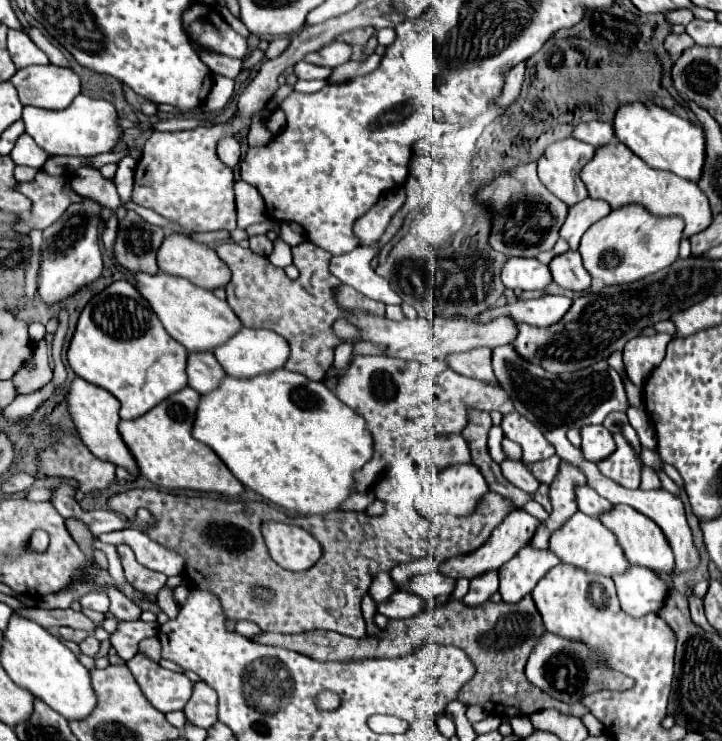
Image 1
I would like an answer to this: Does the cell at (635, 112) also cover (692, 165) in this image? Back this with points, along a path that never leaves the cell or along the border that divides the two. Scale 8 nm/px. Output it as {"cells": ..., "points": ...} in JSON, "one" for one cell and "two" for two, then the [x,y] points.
{"cells":"one","points":[[666,149],[694,156]]}

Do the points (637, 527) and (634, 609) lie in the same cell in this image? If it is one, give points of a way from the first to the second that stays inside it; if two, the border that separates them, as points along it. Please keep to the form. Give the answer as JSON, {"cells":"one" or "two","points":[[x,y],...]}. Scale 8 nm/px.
{"cells":"two","points":[[631,566],[645,567],[646,569],[651,569],[652,571],[655,571],[657,574],[659,574]]}

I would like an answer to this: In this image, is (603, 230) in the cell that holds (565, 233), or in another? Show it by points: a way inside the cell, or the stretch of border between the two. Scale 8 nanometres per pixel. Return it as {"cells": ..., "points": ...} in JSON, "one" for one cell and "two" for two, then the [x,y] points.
{"cells":"two","points":[[578,252],[584,233],[594,223],[609,215],[613,210]]}

